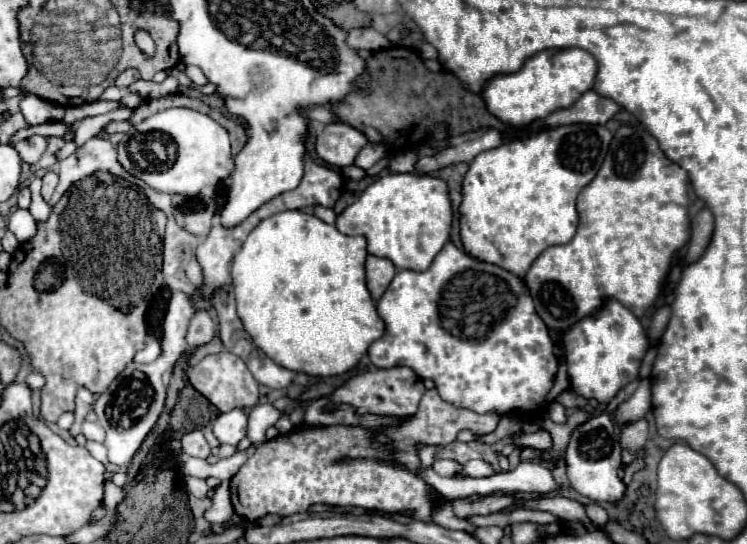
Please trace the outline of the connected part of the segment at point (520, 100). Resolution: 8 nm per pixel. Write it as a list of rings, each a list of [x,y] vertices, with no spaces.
[[[580,48],[544,50],[528,58],[520,72],[500,74],[488,80],[482,90],[482,98],[488,110],[502,122],[526,126],[538,118],[546,118],[546,114],[552,114],[554,110],[566,110],[566,106],[574,106],[574,102],[578,102],[578,98],[594,86],[596,72],[596,58]]]

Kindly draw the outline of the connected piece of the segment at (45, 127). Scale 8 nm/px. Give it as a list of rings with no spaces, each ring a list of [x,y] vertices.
[[[50,122],[50,124],[42,124],[42,126],[28,126],[26,130],[20,130],[12,136],[12,144],[16,140],[24,140],[28,136],[34,136],[34,134],[42,134],[42,136],[64,136],[68,132],[72,132],[74,126],[72,124],[64,124],[64,122]]]

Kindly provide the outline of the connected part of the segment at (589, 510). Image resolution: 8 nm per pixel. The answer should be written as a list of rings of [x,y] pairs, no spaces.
[[[589,504],[585,507],[586,514],[596,524],[598,527],[605,526],[606,522],[608,521],[608,514],[606,511],[598,506],[597,504]]]

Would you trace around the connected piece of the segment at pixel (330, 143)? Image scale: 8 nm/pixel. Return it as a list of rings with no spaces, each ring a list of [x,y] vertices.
[[[334,122],[322,126],[316,136],[316,152],[318,156],[332,166],[350,166],[354,158],[368,144],[366,134],[354,130],[354,126],[346,126],[344,122]]]

